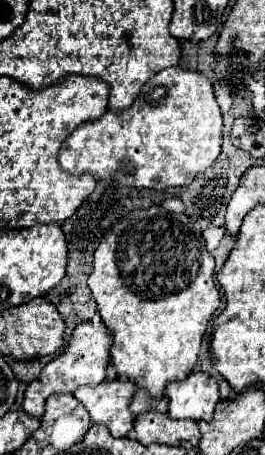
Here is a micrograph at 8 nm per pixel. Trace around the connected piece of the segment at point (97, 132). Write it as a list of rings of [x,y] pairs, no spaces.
[[[168,67],[146,81],[136,101],[128,109],[120,113],[108,109],[102,117],[86,121],[80,127],[76,127],[62,143],[58,161],[62,169],[68,173],[78,175],[90,173],[96,179],[112,179],[128,187],[138,189],[148,187],[164,191],[166,187],[180,187],[192,183],[192,179],[200,171],[204,171],[216,161],[216,157],[220,155],[220,145],[222,145],[222,113],[214,99],[210,79],[198,71]]]

